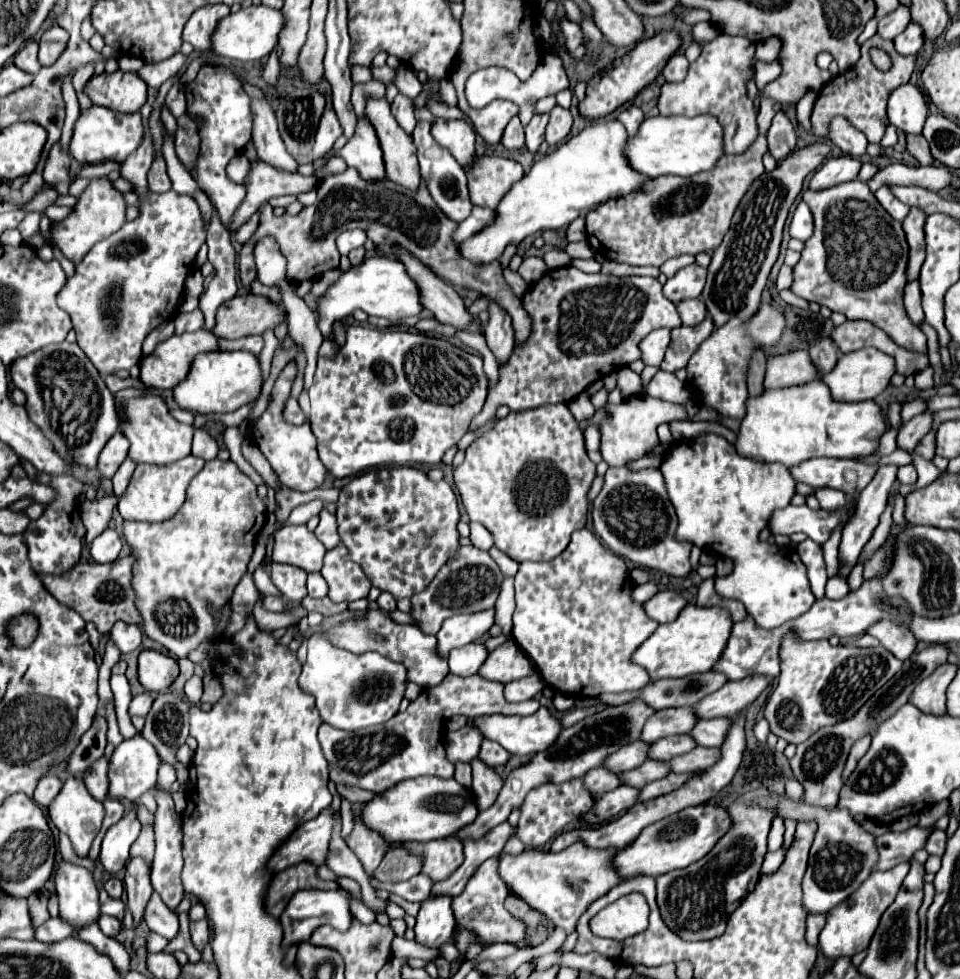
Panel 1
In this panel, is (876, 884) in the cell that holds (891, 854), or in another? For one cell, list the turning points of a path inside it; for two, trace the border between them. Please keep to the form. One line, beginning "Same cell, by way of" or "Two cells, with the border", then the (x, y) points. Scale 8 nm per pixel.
Two cells, with the border (874, 871), (886, 871), (890, 868), (894, 868), (894, 866), (897, 866), (898, 864), (909, 862)

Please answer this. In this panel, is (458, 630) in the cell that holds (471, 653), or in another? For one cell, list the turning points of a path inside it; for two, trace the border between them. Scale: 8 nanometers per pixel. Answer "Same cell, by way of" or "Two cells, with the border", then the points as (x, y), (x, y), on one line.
Two cells, with the border (448, 660), (450, 652), (453, 649), (462, 648), (462, 646), (465, 646), (466, 644), (471, 644), (475, 641), (484, 640)

